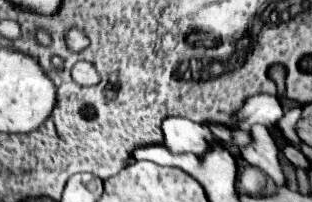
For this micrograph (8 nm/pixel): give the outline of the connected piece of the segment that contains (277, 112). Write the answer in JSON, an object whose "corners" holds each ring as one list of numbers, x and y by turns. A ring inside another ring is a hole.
{"corners":[[257,93,243,101,239,111,233,115,233,131,249,133,253,125,261,123,265,127,273,127,283,115,283,107,275,95]]}

